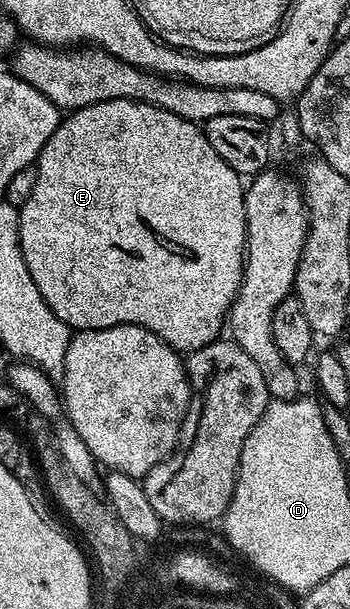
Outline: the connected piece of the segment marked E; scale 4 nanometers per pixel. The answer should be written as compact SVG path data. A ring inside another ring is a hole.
M110 99L94 103L71 110L61 120L54 135L46 139L46 147L42 147L34 168L34 191L30 191L30 199L19 206L22 259L26 259L26 271L30 271L30 279L34 279L38 291L42 291L46 307L50 307L50 311L54 311L54 315L58 315L62 323L66 323L73 331L137 325L158 335L158 339L184 355L193 353L198 347L206 347L221 336L228 309L240 290L240 280L245 274L244 254L248 235L244 206L246 185L240 174L234 171L234 167L230 167L230 163L226 163L226 159L222 159L222 155L218 155L218 151L210 147L210 139L206 139L203 128L197 122L187 121L162 107L154 107L141 101Z

